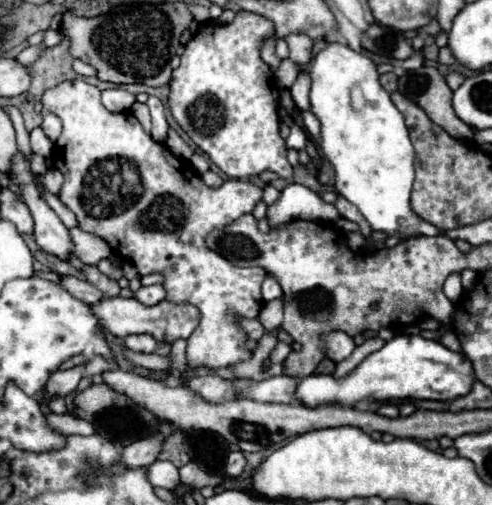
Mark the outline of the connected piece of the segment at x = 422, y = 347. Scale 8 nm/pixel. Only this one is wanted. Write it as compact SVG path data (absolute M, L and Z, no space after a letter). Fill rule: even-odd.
M396 336L386 342L384 348L370 354L350 376L344 380L336 380L330 374L306 376L300 380L296 398L310 408L324 404L346 404L356 406L362 400L440 400L450 402L470 394L476 376L470 360L466 360L464 352L452 352L440 342L426 340L422 336Z

